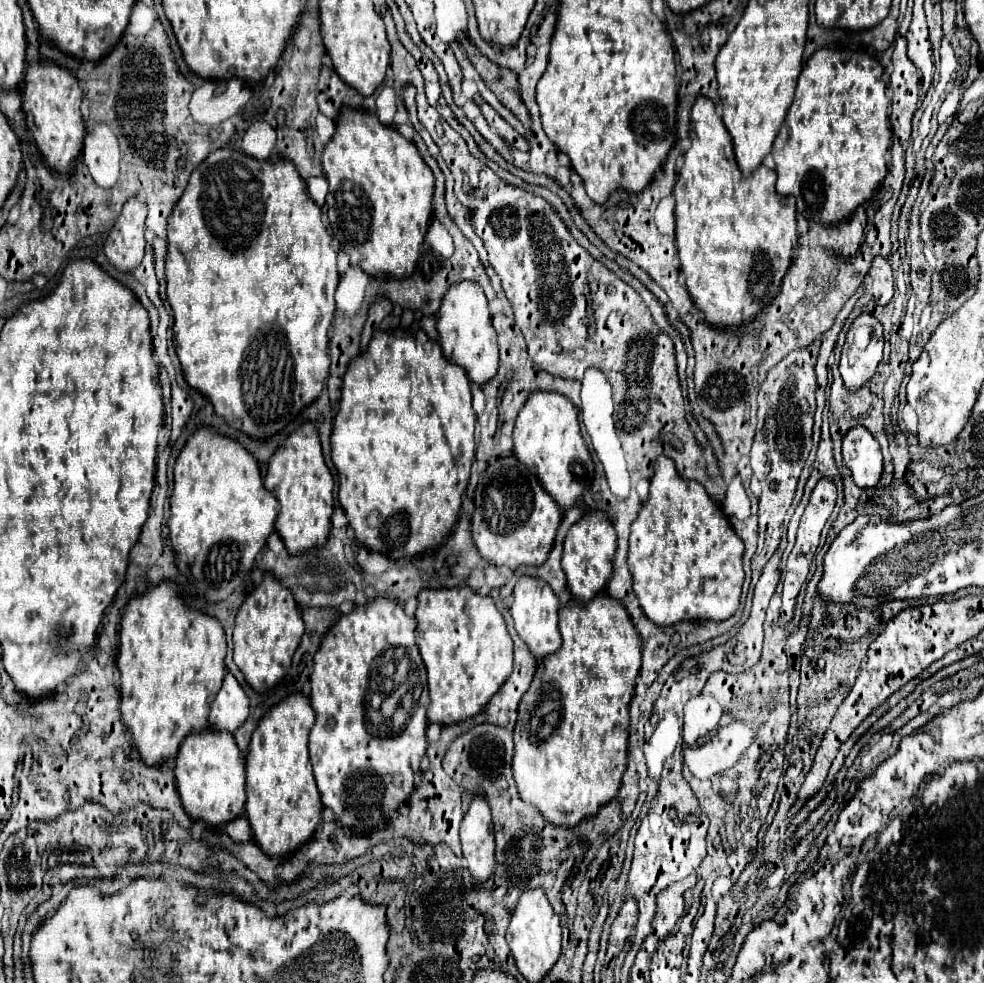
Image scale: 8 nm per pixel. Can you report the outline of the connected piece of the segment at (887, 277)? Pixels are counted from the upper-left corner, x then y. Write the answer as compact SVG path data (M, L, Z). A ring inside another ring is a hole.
M871 269L869 271L873 297L879 305L887 305L893 297L893 271L891 269Z

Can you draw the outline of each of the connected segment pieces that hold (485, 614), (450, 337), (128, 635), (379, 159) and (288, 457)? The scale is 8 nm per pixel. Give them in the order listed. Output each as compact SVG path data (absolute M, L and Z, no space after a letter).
M471 587L455 589L423 589L417 605L417 645L429 675L429 723L453 725L479 715L499 687L513 671L513 641L505 627L503 615L497 611L491 597L481 597Z
M461 281L445 293L443 305L437 313L437 331L443 355L463 367L475 385L485 385L495 377L499 369L497 335L491 325L487 297L479 285L475 285L473 281Z
M171 581L161 583L159 587L151 587L145 595L137 597L135 601L129 601L129 605L125 607L125 613L123 613L123 619L121 619L121 631L119 631L119 655L117 655L117 667L121 671L121 705L119 705L119 709L121 709L121 721L129 729L133 745L139 751L145 765L157 765L157 763L165 763L167 759L175 759L177 751L179 751L179 745L187 735L207 729L211 697L221 689L221 683L223 683L225 673L227 673L225 661L223 661L225 659L225 649L227 649L227 641L225 641L225 631L223 631L221 623L217 623L213 617L209 617L205 613L189 609L183 603L183 599L179 597L177 587Z
M343 109L343 113L339 115L337 119L337 131L333 135L333 139L325 145L323 149L323 171L325 171L325 179L329 181L329 193L327 193L327 203L325 203L325 209L327 209L327 217L329 217L329 225L331 225L331 231L333 231L333 237L341 243L341 249L349 253L351 257L351 265L353 267L359 267L363 269L367 275L375 277L375 275L389 275L389 277L409 277L413 271L415 271L415 265L419 261L419 255L421 255L421 245L423 245L423 239L427 235L427 229L431 225L431 211L433 211L433 191L435 191L435 177L433 177L433 171L431 167L421 159L417 147L407 141L401 133L397 133L395 129L383 125L375 115L371 113L361 113L361 111L355 111L355 109Z
M303 423L293 435L289 435L285 445L277 449L267 467L265 487L281 503L275 529L289 555L299 555L327 543L333 515L333 477L323 459L319 435L313 423Z

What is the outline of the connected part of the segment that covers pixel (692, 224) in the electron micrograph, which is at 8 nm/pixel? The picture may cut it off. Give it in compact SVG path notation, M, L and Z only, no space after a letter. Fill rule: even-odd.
M699 97L691 111L691 149L685 153L683 167L679 169L677 185L675 185L675 241L679 247L681 271L685 275L685 283L689 295L697 309L705 315L705 321L713 327L739 327L767 307L775 295L779 293L781 281L791 265L793 247L797 243L795 231L795 197L779 195L775 191L777 173L765 165L761 165L755 175L745 177L733 155L731 137L727 127L721 121L715 105L707 97Z

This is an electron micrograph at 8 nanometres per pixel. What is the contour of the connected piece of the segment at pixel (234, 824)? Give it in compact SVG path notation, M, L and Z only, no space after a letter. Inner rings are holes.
M245 815L243 817L237 817L231 823L227 823L225 825L225 831L227 831L227 835L235 843L247 843L247 841L251 841L251 827L247 825L247 817Z

